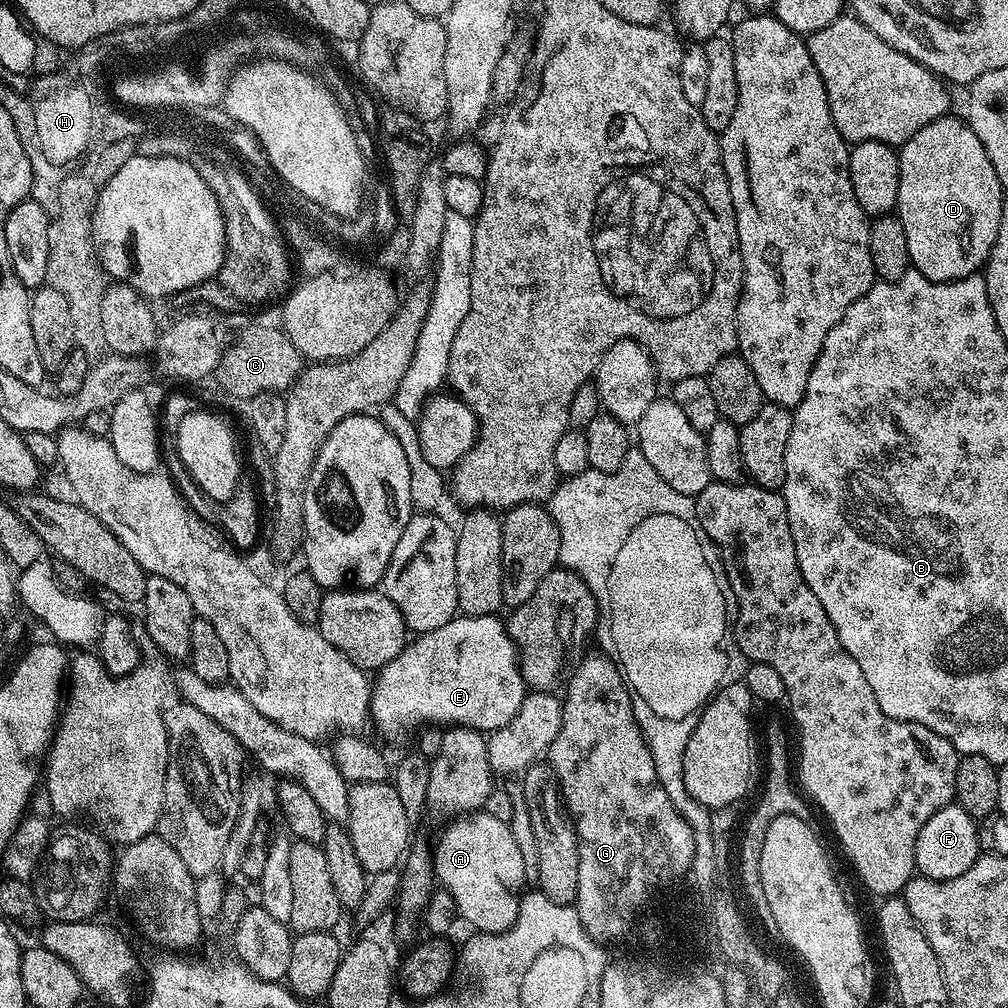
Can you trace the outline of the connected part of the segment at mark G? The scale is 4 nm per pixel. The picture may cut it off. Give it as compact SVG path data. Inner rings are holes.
M611 655L588 656L576 669L567 677L568 693L563 693L562 703L562 726L558 730L558 738L549 746L546 753L546 764L554 777L560 794L563 807L570 817L571 823L576 830L576 843L578 844L578 894L574 905L576 913L582 918L582 926L588 931L593 940L599 942L603 937L618 936L627 928L628 919L631 919L632 912L640 906L641 900L648 896L649 888L654 888L665 881L674 882L674 877L681 876L686 867L694 858L694 834L686 822L686 818L680 816L678 810L674 810L674 802L670 802L670 794L662 790L662 782L656 780L654 770L654 758L650 754L648 744L644 741L642 730L636 721L634 714L634 696L626 683L624 673L618 667L617 661Z

